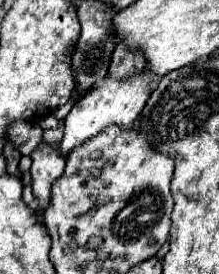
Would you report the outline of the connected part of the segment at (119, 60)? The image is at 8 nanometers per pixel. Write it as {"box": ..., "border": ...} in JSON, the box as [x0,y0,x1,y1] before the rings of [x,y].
{"box":[110,43,146,77],"border":[[[122,43],[116,45],[116,51],[112,55],[112,63],[110,63],[110,77],[130,77],[138,71],[142,71],[146,65],[146,59],[142,55],[142,51],[130,51],[128,47],[122,47]]]}

